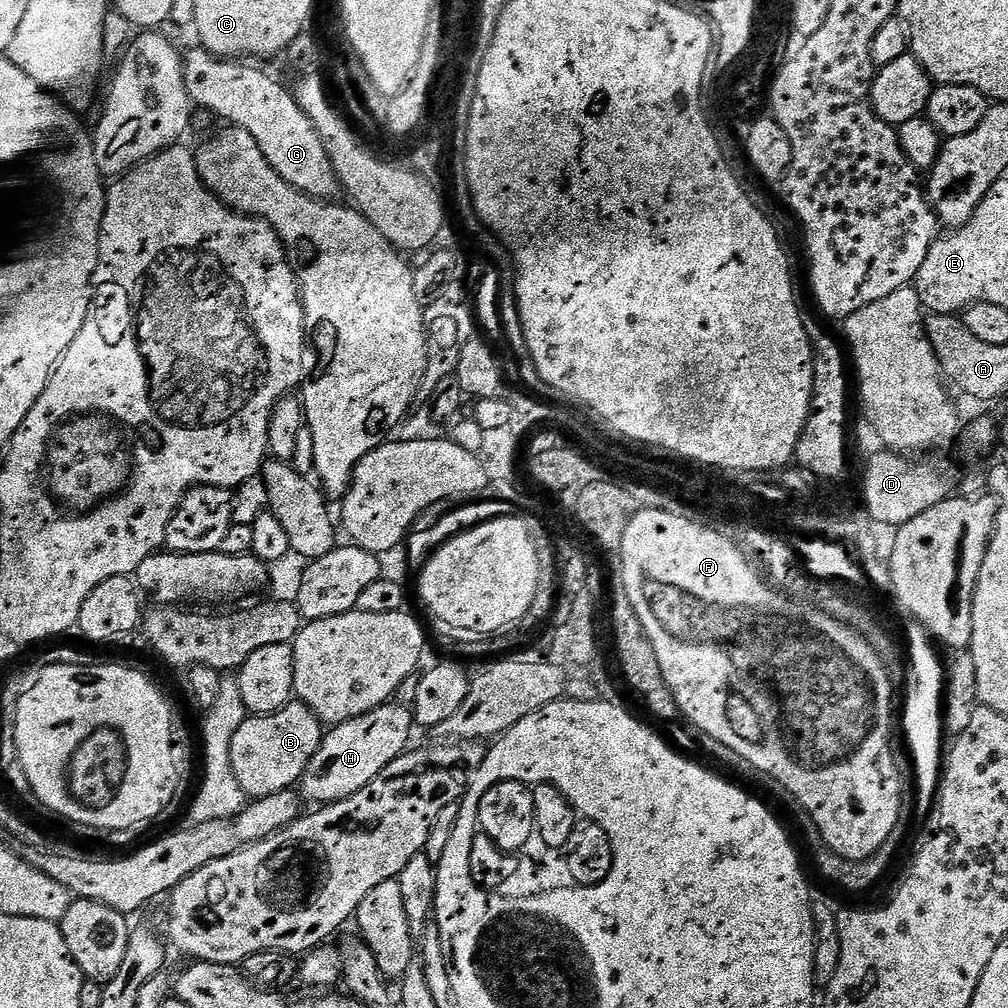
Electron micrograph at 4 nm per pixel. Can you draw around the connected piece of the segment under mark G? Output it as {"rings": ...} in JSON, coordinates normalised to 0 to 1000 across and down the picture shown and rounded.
{"rings":[[[194,46],[190,53],[182,57],[185,89],[191,104],[207,107],[222,121],[229,121],[235,127],[243,127],[256,141],[256,149],[264,153],[264,161],[276,169],[278,176],[297,190],[313,194],[315,198],[325,198],[339,184],[312,129],[312,121],[298,108],[293,94],[286,91],[266,71],[249,67],[249,63],[234,58],[211,56],[200,46]]]}

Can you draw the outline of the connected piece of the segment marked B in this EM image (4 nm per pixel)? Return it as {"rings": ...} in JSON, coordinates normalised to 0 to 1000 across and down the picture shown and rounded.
{"rings":[[[297,696],[285,698],[272,708],[247,709],[240,720],[236,720],[236,728],[232,728],[228,740],[232,772],[236,772],[236,780],[240,780],[243,791],[257,792],[293,783],[302,770],[308,752],[312,752],[318,733],[316,712]]]}

